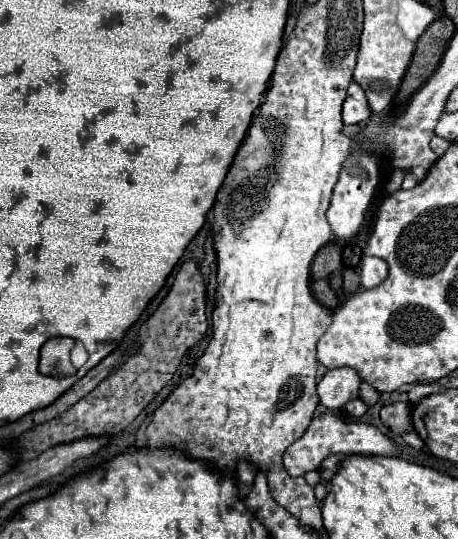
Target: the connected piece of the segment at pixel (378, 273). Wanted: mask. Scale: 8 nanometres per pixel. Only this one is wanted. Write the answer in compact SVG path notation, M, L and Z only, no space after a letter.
M364 256L361 264L361 287L371 289L384 282L388 276L388 264L376 256Z

